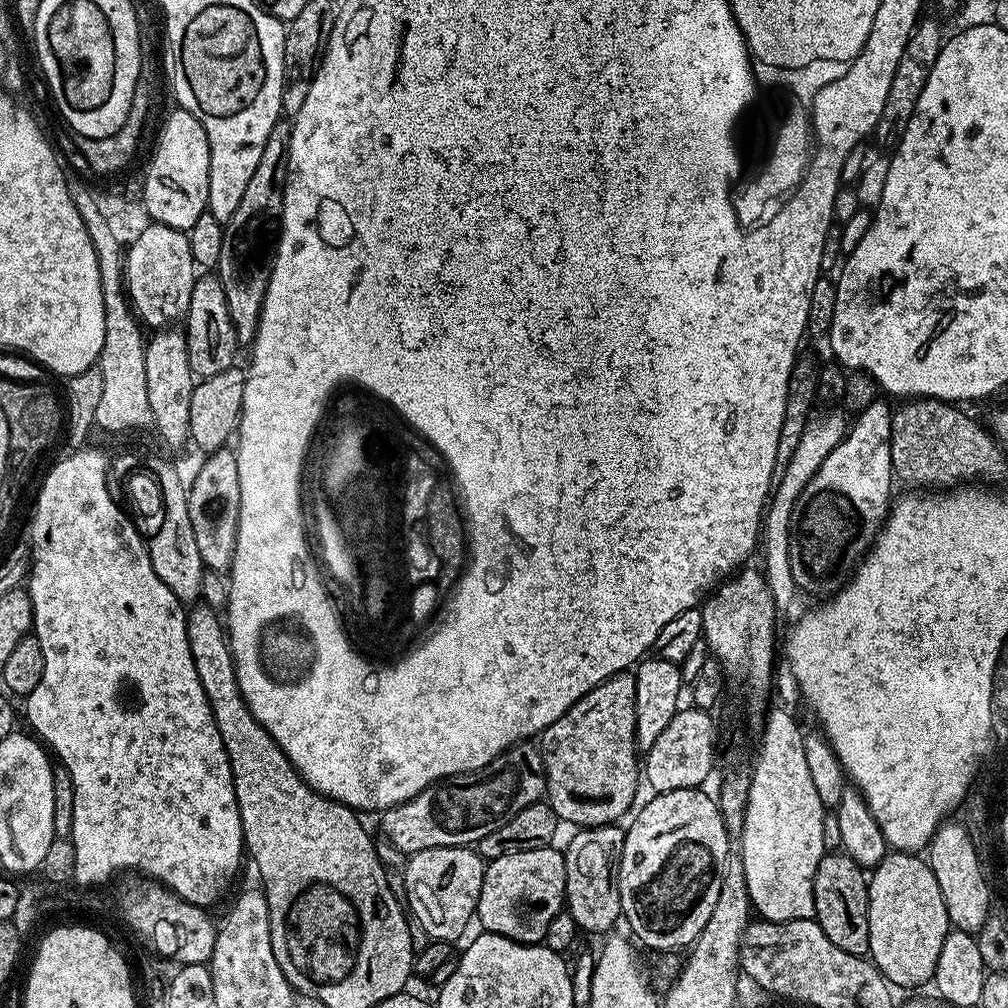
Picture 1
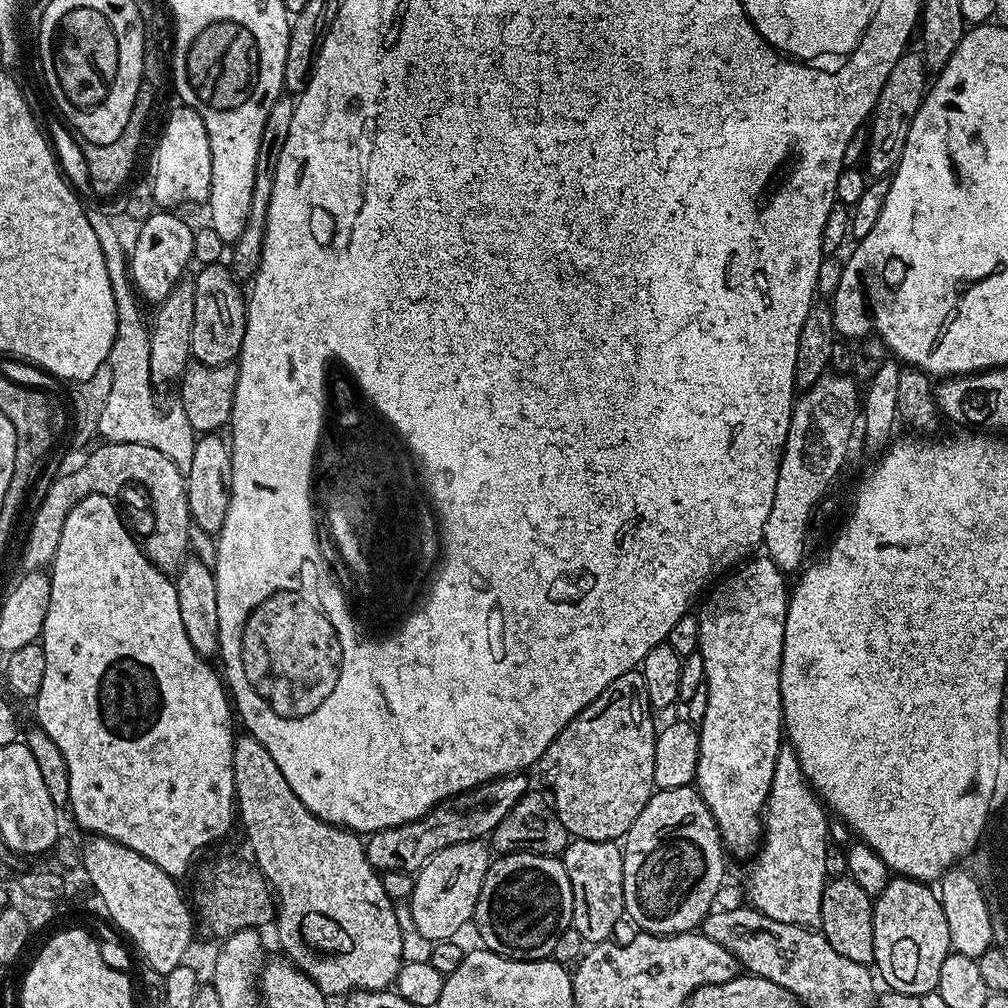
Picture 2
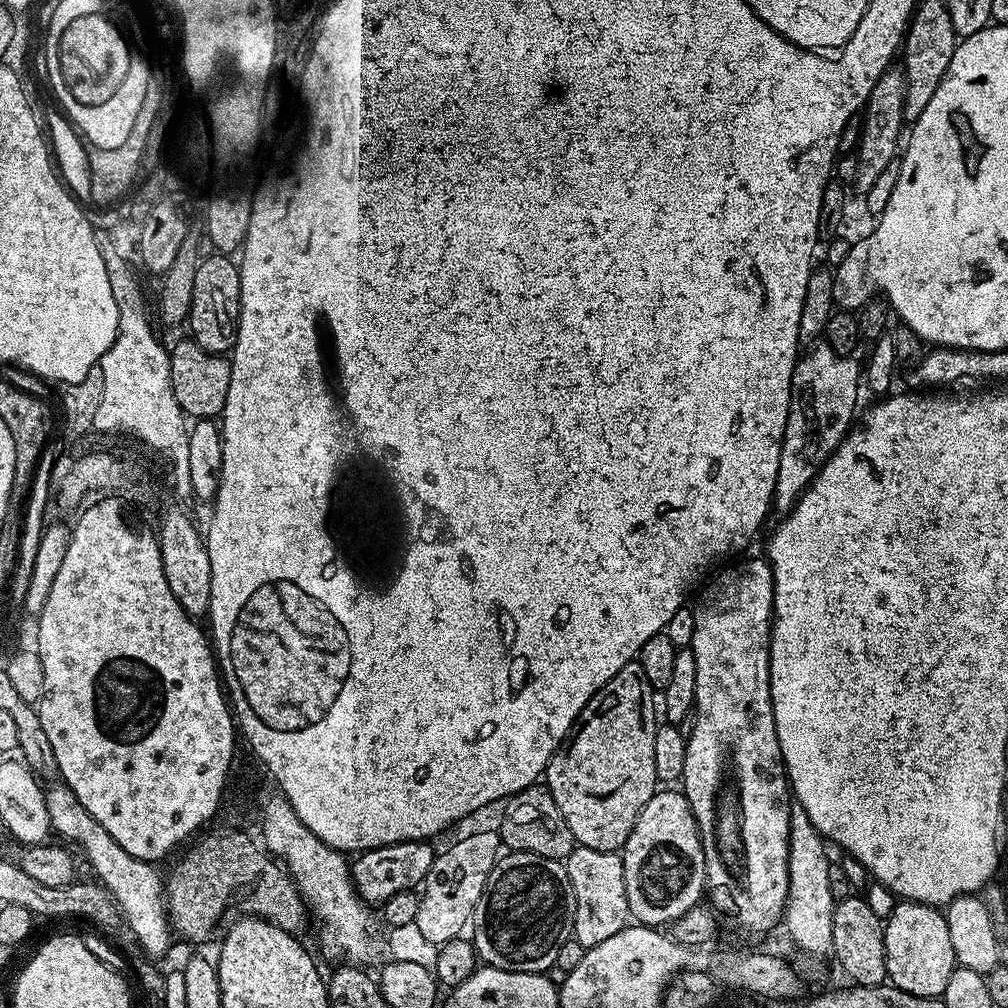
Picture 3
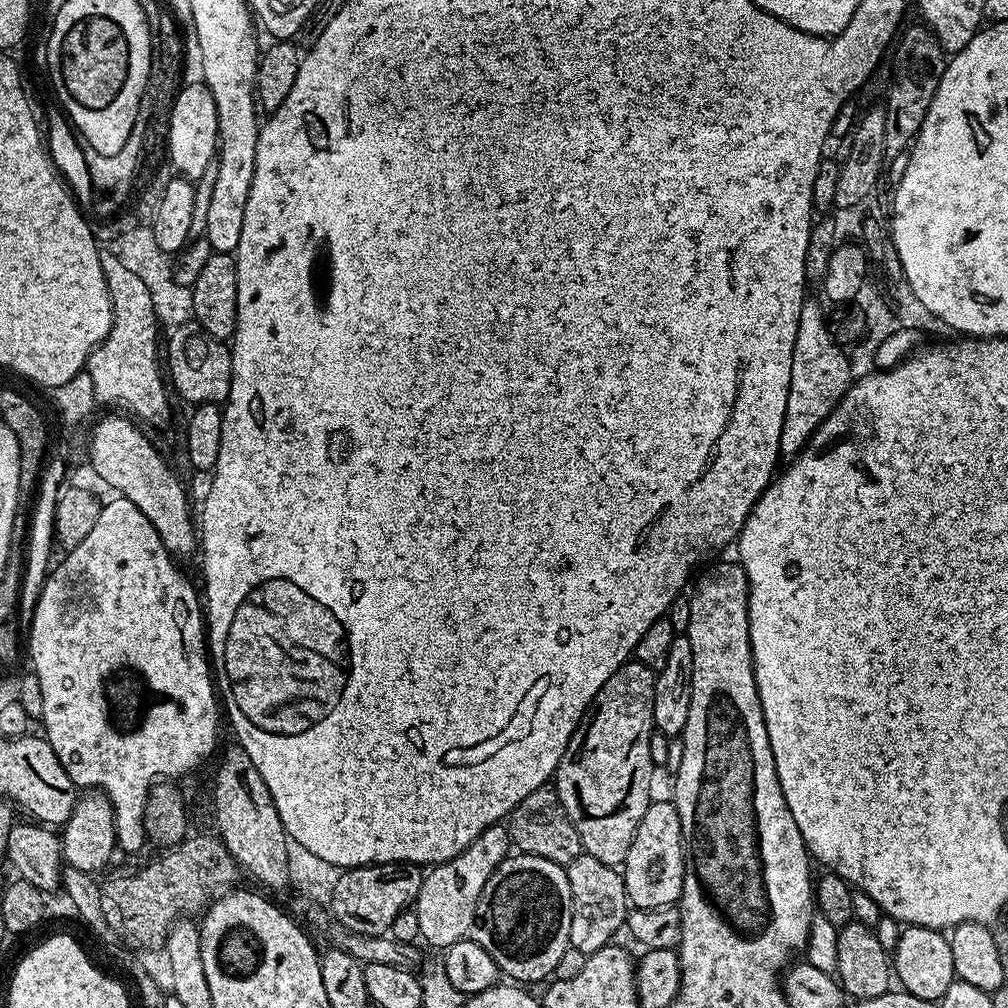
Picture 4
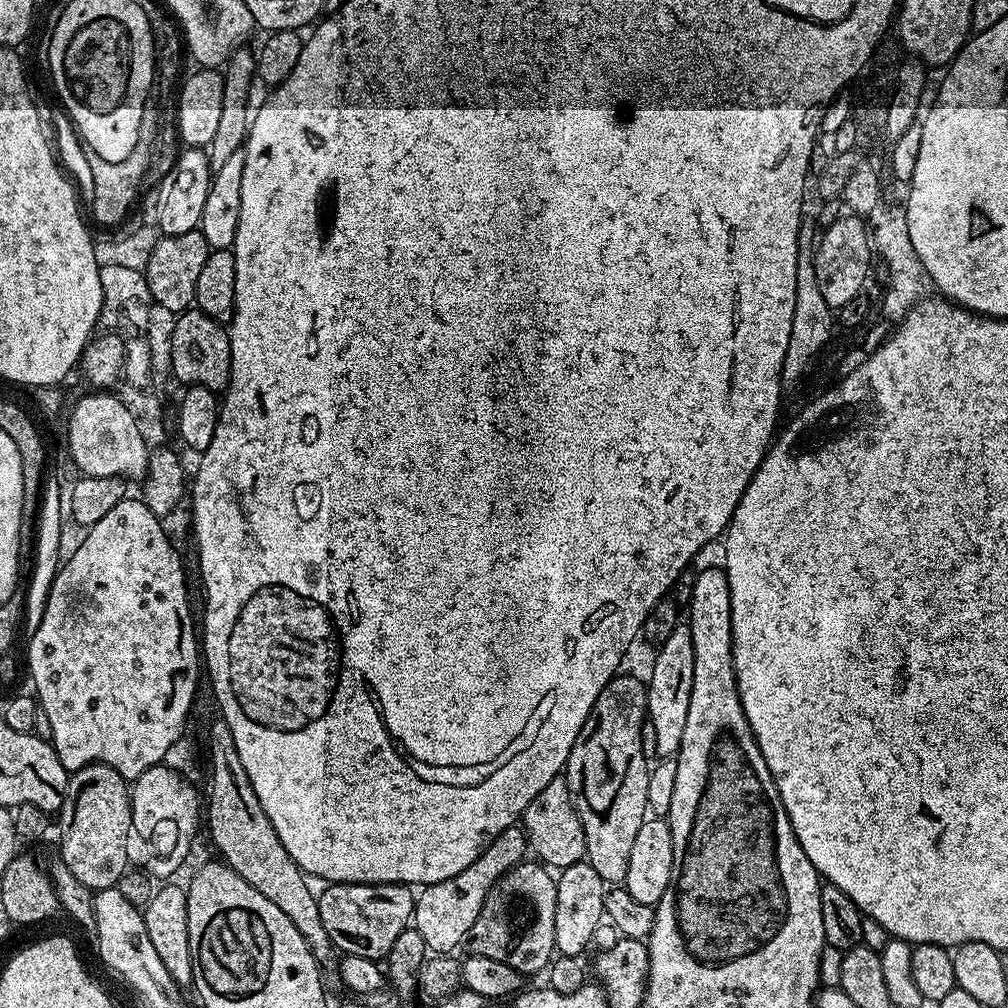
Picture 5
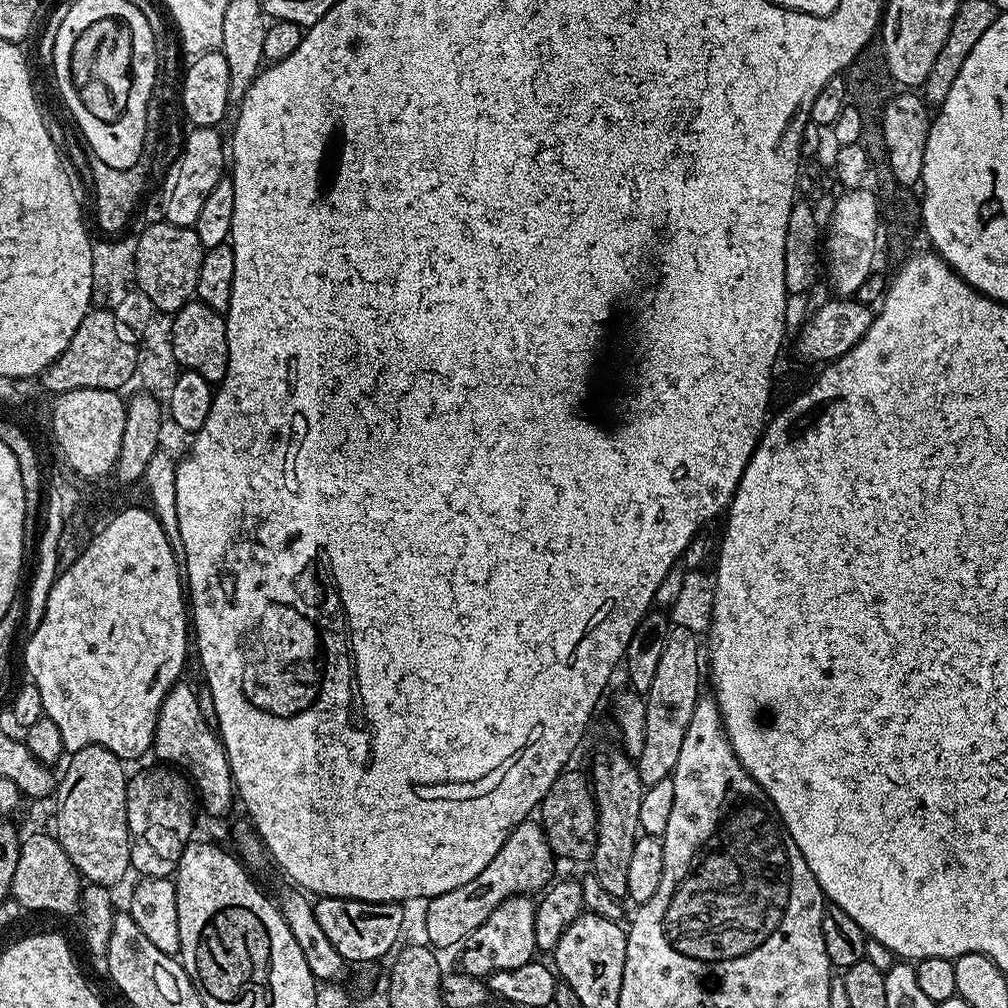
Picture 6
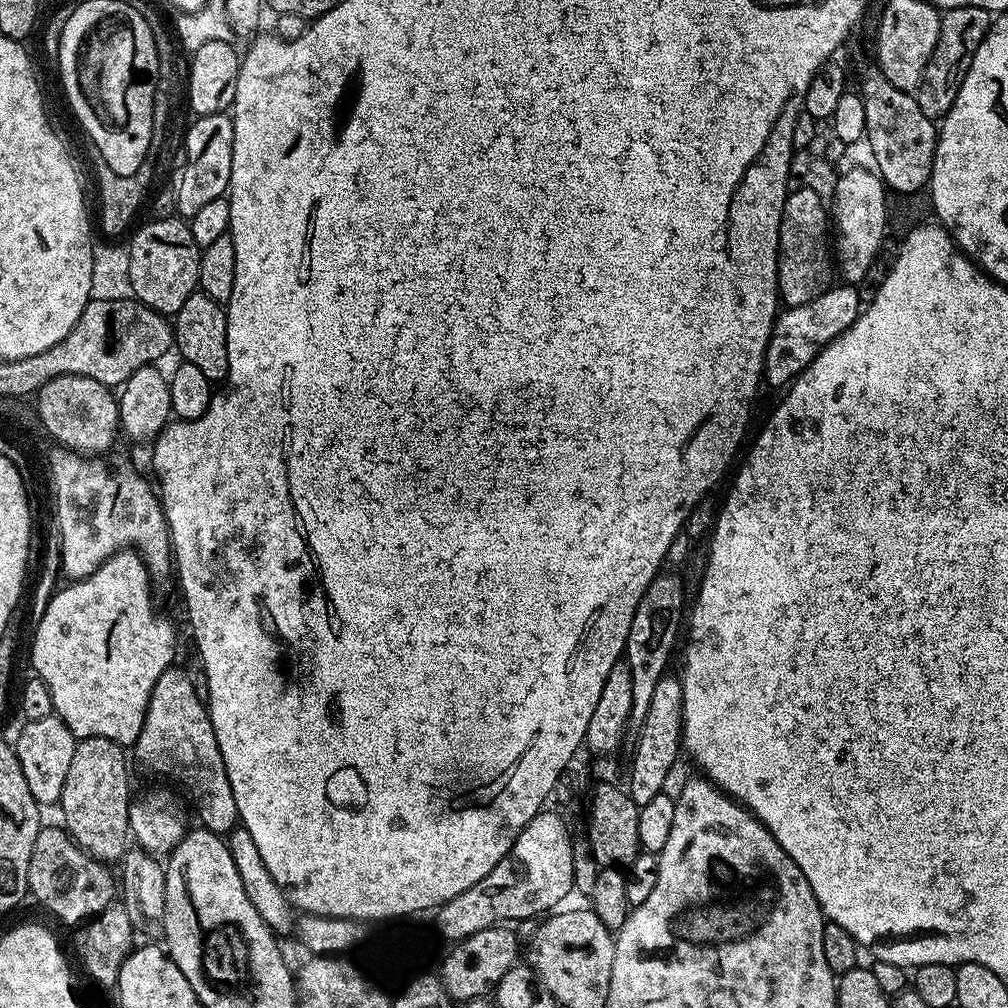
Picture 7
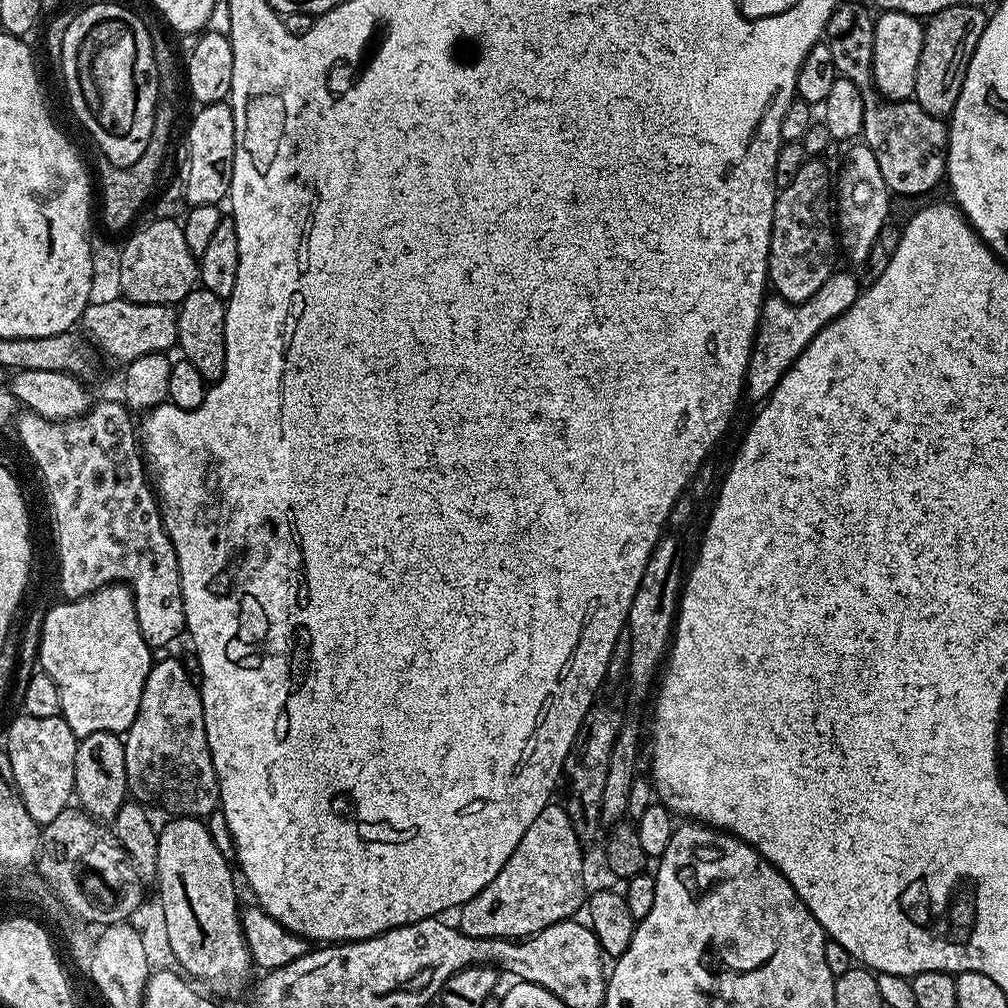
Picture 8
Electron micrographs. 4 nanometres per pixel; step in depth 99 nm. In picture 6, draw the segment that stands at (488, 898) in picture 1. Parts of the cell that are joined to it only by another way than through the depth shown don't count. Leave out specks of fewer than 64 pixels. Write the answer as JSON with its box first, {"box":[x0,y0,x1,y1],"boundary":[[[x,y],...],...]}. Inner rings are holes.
{"box":[455,895,537,978],"boundary":[[[531,895],[506,898],[458,945],[455,967],[470,976],[487,978],[498,970],[514,970],[514,966],[526,966],[537,955],[535,944],[535,914],[537,901]]]}

